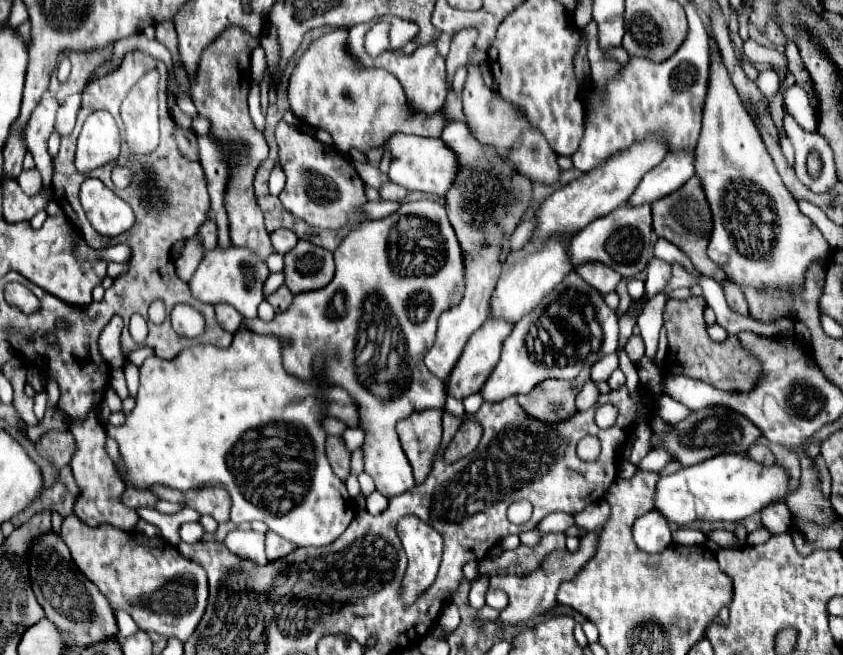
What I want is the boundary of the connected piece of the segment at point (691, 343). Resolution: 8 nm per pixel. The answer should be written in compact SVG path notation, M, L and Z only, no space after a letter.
M690 297L690 299L668 299L664 305L664 327L668 329L670 339L670 355L668 355L668 375L684 375L700 381L708 381L708 385L724 391L752 391L756 381L760 381L760 361L740 345L738 335L734 339L726 339L726 343L714 343L706 331L704 323L706 299Z

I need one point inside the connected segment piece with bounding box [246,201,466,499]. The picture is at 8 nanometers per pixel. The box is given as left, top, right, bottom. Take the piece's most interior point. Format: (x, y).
(402, 271)

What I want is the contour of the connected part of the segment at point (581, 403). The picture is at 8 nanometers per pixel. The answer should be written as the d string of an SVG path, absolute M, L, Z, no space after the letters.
M586 381L584 387L582 387L582 391L580 391L578 397L576 397L576 407L578 407L580 411L592 409L592 407L596 407L598 397L600 397L600 391L598 391L596 383L594 383L594 381Z

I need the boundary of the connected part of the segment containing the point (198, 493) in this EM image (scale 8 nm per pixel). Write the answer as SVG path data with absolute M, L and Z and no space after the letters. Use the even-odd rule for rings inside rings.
M152 487L152 491L166 501L184 501L202 515L212 515L218 523L228 521L230 497L222 487L200 487L190 491L174 491L166 487Z

